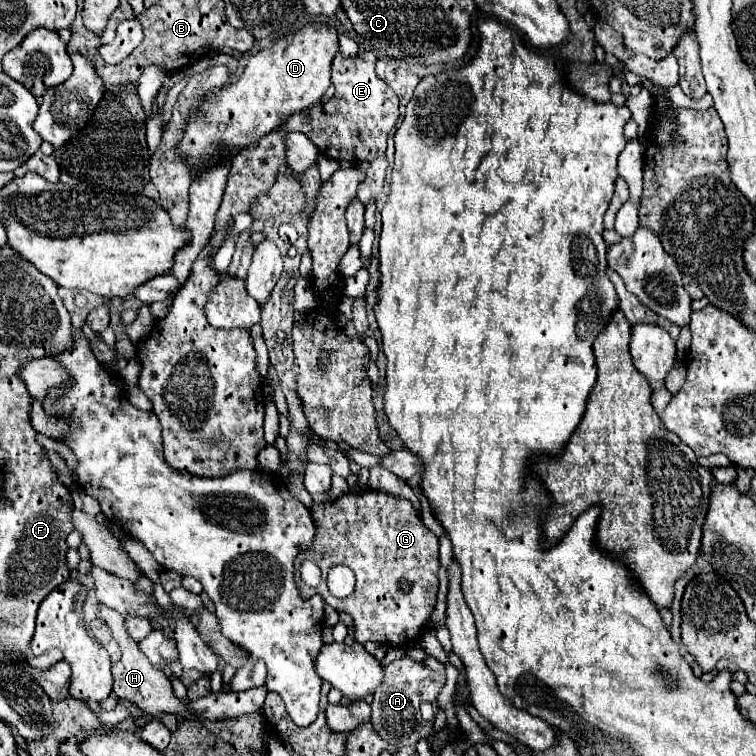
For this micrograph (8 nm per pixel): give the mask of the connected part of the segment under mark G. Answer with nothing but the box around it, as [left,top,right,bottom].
[294,492,440,648]

